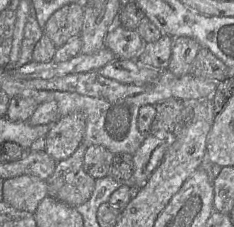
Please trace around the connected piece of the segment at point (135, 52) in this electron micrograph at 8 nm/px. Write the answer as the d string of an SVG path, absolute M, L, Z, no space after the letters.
M115 24L107 33L105 47L112 51L117 59L137 59L145 42L136 30Z

